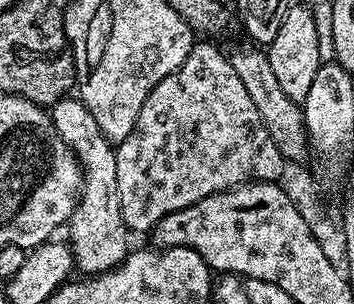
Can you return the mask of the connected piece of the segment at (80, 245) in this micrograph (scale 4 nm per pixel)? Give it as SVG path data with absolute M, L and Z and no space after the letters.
M65 95L48 112L60 139L74 152L74 158L82 166L82 193L68 222L70 239L68 246L74 255L77 272L82 275L108 273L122 264L131 252L131 234L120 211L120 195L116 183L116 149L100 131L92 111L77 96Z

